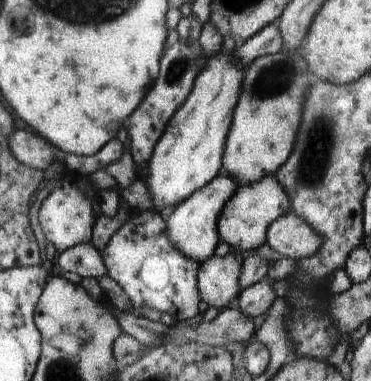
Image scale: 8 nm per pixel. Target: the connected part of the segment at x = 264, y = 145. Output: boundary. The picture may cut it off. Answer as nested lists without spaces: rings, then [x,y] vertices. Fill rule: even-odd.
[[[305,40],[301,42],[301,46],[293,54],[285,52],[285,46],[282,46],[281,50],[275,54],[253,60],[243,72],[243,86],[241,86],[241,94],[239,94],[231,128],[227,134],[220,171],[222,174],[231,176],[239,185],[255,184],[255,182],[262,180],[263,176],[274,175],[291,155],[310,89],[309,77],[311,75],[309,68],[307,68],[307,62],[303,60],[301,55],[304,44]]]

